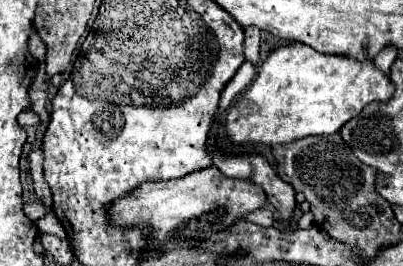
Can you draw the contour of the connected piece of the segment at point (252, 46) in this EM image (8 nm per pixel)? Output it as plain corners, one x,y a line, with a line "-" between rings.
257,27
245,29
245,59
253,65
257,65
259,61
259,39
261,39
261,31

